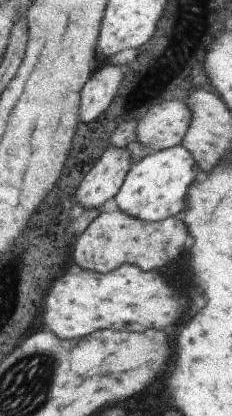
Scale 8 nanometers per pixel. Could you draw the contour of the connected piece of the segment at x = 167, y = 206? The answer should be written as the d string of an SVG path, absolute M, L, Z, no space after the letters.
M181 144L169 150L151 152L129 168L119 192L111 200L111 208L117 208L145 222L159 222L167 216L179 214L185 204L185 192L195 180L195 164L197 162L193 156Z

